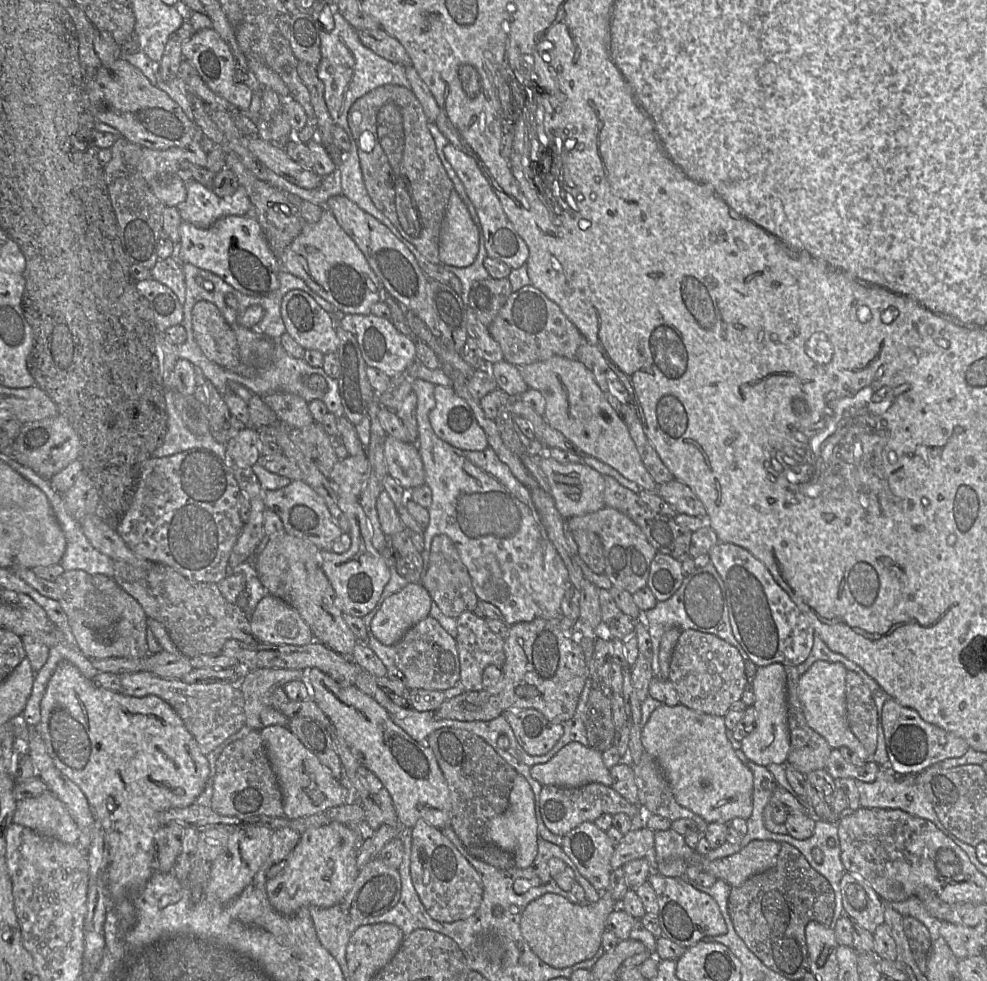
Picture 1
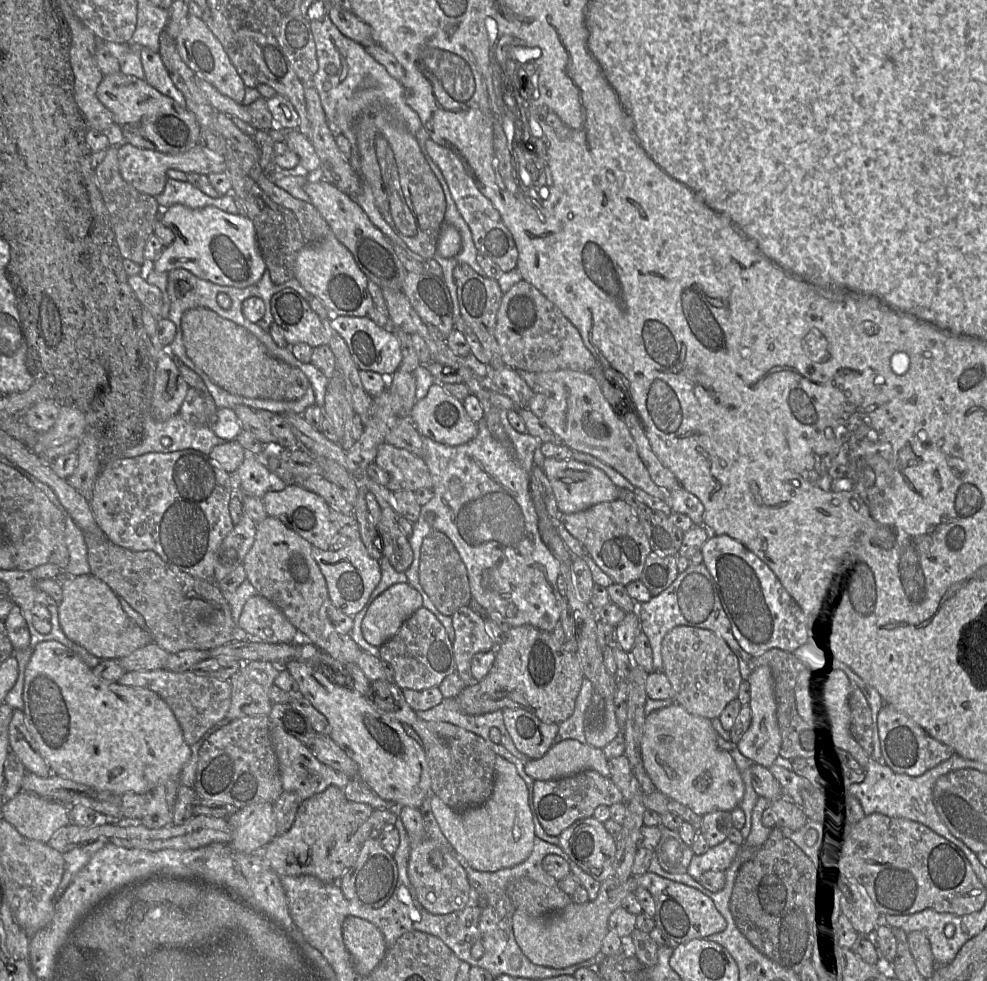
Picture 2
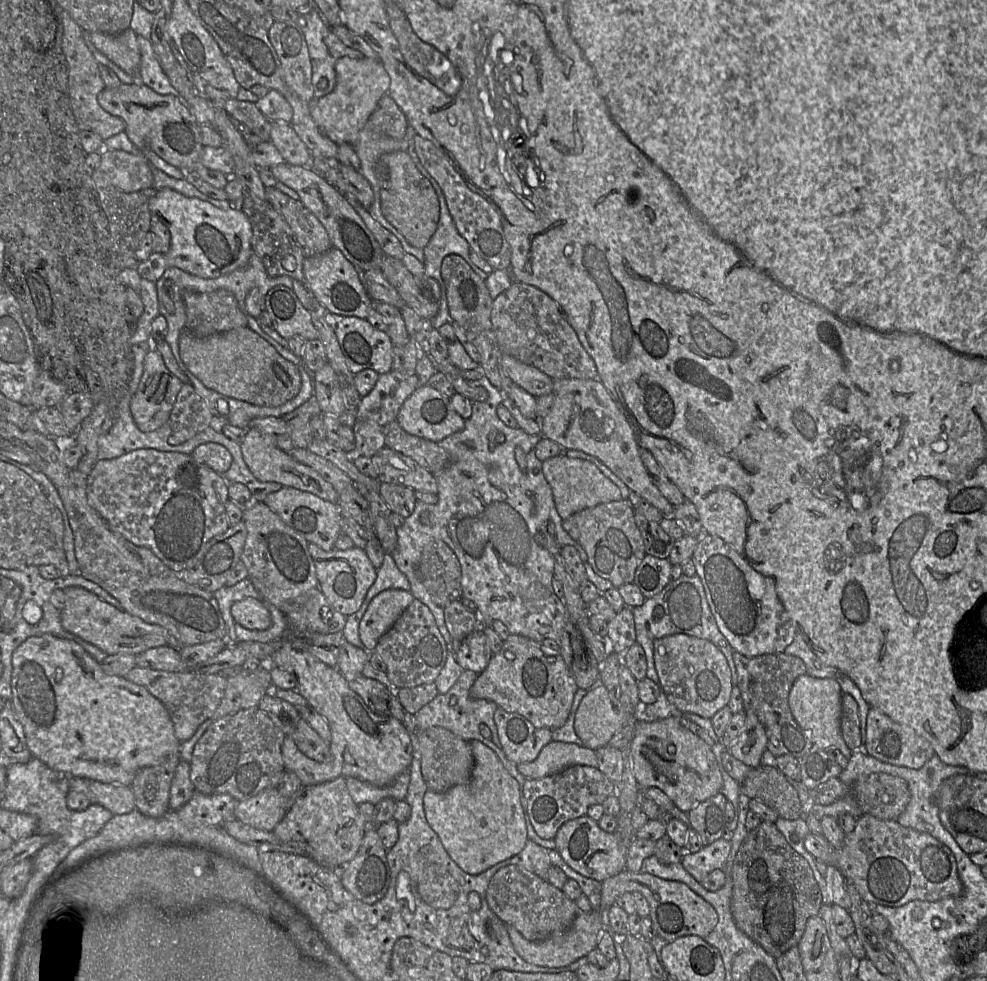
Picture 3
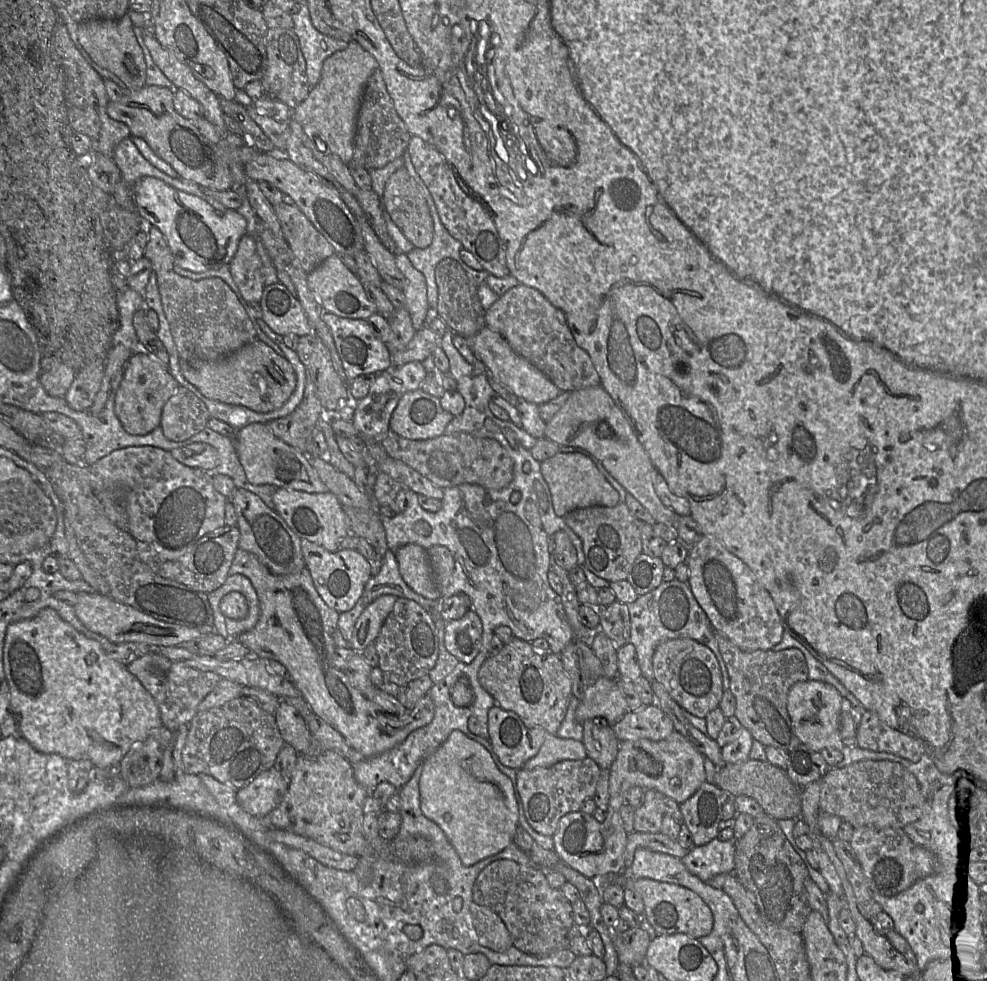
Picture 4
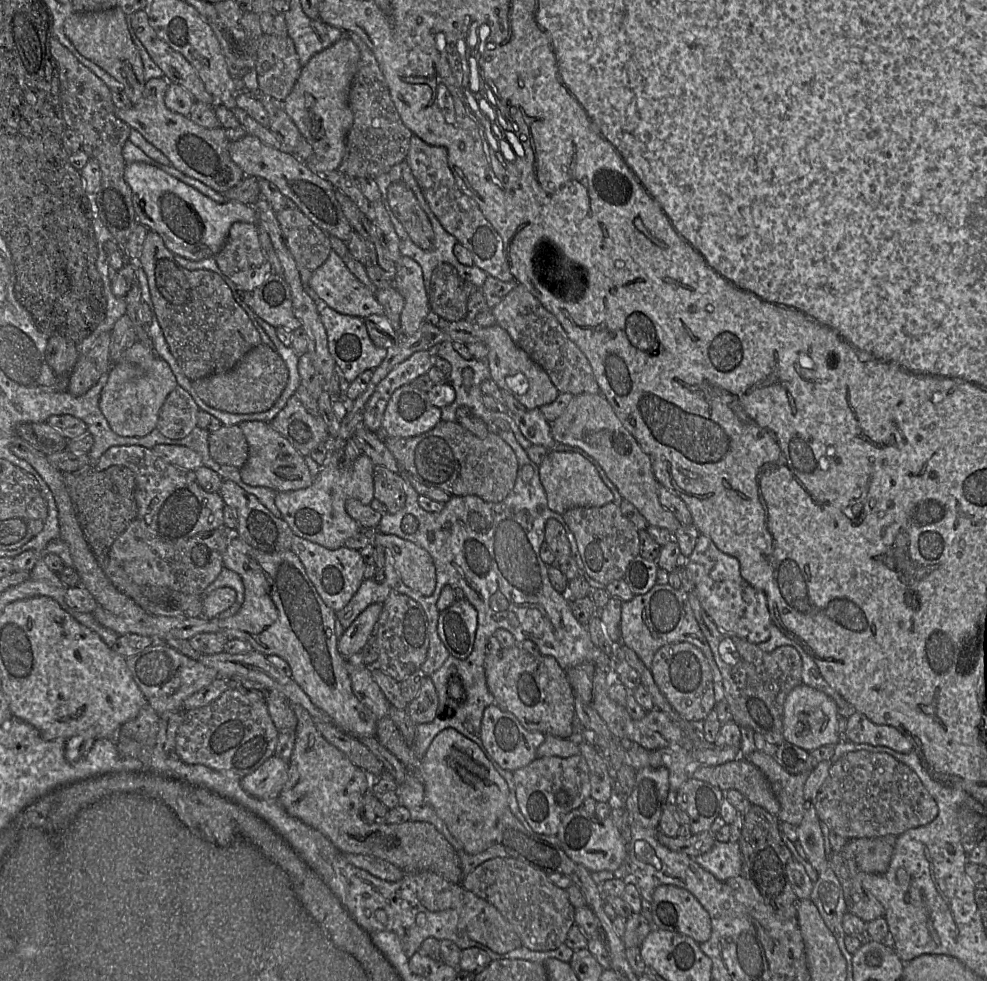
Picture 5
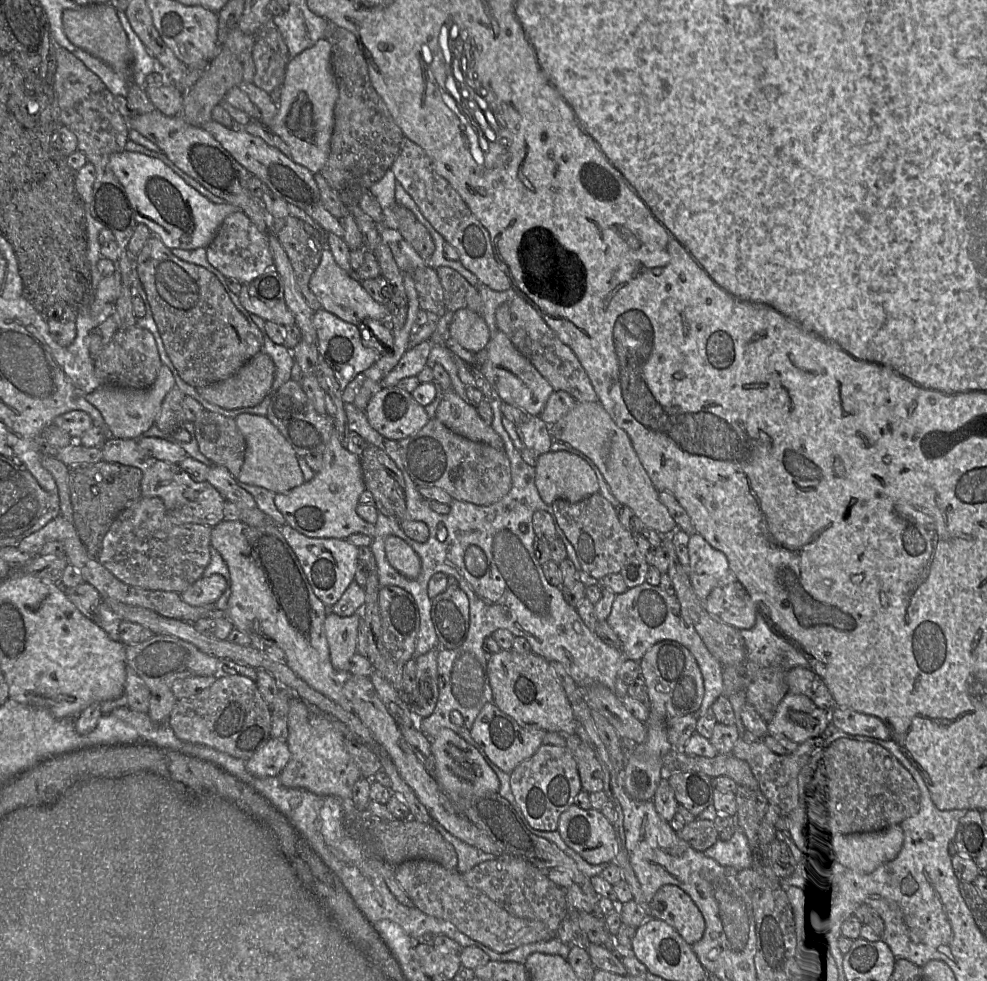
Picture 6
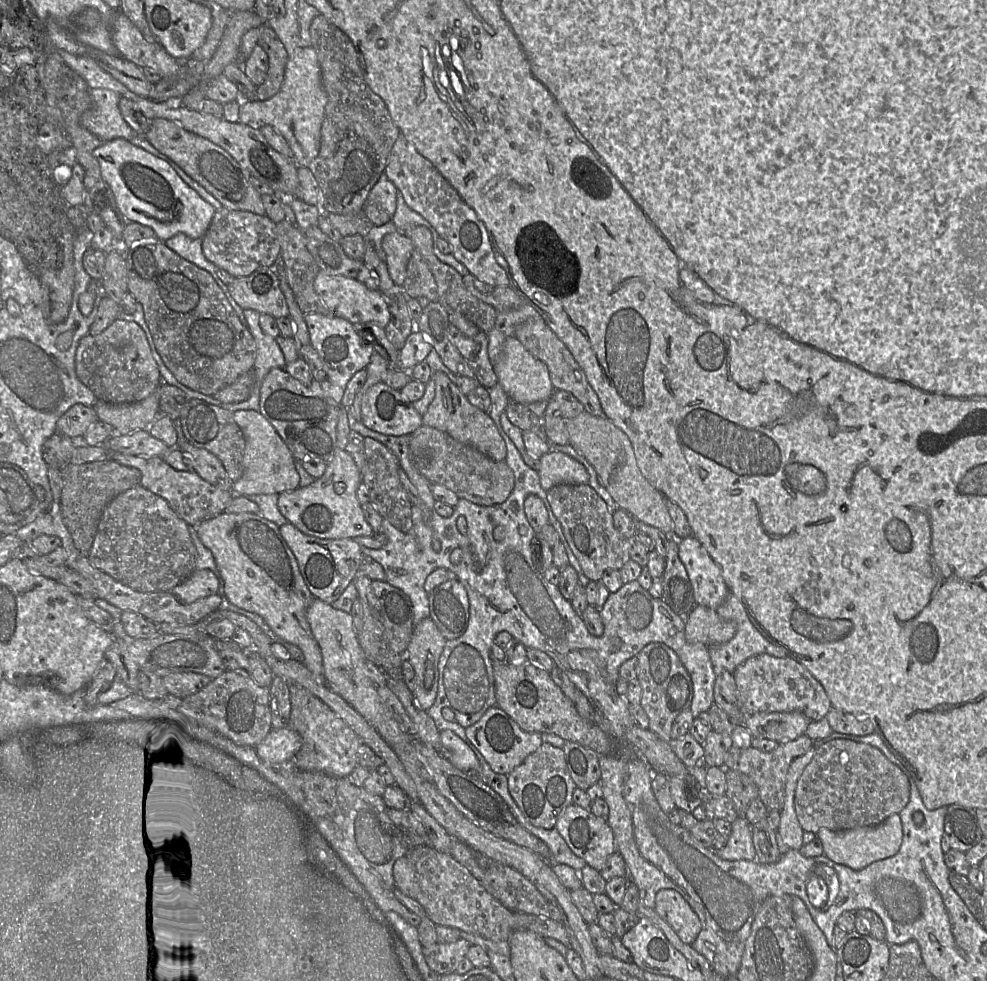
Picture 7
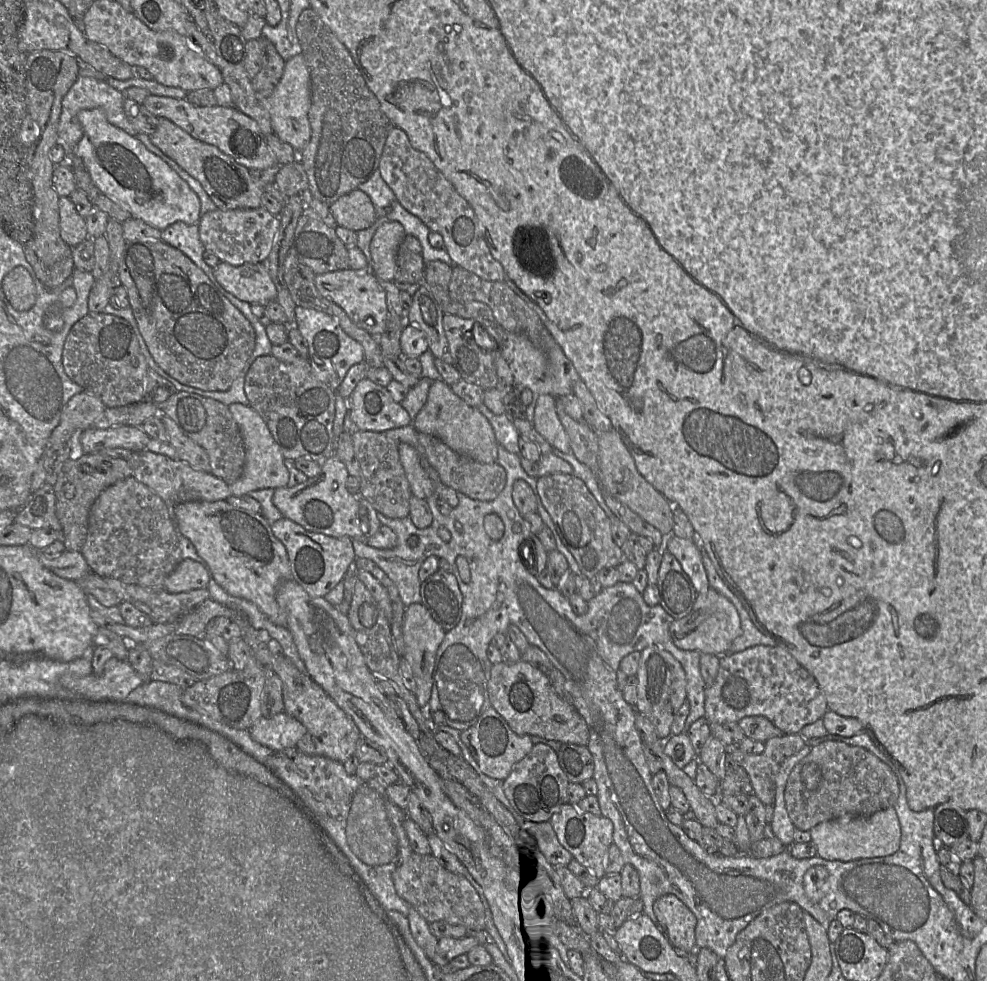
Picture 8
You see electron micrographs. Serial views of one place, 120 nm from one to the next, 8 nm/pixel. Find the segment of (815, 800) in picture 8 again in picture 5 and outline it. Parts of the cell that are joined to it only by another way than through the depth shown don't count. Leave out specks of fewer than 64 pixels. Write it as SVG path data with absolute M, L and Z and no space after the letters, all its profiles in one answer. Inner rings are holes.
M866 750L848 752L832 764L818 791L815 808L822 823L848 839L899 836L909 828L929 823L938 813L935 800L910 767L888 753Z

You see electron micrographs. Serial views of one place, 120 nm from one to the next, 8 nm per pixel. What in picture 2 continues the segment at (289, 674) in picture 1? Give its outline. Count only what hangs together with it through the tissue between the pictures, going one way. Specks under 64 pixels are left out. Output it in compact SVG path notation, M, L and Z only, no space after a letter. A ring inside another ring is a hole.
M248 661L229 679L231 705L228 720L247 716L268 716L272 703L269 690L282 666L268 661Z

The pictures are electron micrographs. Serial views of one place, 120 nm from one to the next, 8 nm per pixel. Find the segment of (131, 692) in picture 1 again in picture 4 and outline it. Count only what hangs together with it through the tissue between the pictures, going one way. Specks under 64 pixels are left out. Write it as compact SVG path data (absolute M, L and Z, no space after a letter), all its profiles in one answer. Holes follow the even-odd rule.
M151 648L148 653L129 663L126 668L151 694L159 709L162 724L171 732L176 732L182 725L190 723L198 713L197 708L200 702L221 679L216 673L203 672L172 662L155 648Z

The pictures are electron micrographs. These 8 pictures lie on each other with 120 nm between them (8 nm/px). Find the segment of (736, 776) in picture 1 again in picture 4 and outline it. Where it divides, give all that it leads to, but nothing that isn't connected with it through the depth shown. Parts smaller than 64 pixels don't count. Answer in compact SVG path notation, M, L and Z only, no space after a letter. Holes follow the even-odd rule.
M673 731L669 737L661 741L638 739L620 742L617 758L609 773L612 782L614 773L617 772L620 778L618 791L621 791L621 799L627 800L628 791L639 786L644 789L655 789L682 804L706 782L704 761L703 754L689 740L678 731Z

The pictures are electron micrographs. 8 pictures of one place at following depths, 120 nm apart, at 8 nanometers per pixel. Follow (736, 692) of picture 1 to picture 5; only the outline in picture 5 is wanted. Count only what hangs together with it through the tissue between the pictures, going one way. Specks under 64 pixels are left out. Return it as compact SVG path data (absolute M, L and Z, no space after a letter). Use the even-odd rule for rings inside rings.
M689 642L660 647L650 668L653 679L673 709L688 721L704 721L716 704L713 676L702 651Z

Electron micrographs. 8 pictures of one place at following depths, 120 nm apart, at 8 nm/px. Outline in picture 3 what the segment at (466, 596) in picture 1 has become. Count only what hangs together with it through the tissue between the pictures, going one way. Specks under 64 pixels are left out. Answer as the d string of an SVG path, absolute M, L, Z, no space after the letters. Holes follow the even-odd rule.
M435 539L425 545L418 571L423 585L438 606L444 608L463 597L459 560L442 540Z

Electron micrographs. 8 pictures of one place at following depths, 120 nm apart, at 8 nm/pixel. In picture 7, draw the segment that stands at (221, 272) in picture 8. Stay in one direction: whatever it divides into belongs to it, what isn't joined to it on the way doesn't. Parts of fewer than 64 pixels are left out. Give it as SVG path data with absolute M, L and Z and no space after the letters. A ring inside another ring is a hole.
M259 268L249 276L235 277L227 287L242 309L269 314L275 319L289 317L286 299L274 268Z

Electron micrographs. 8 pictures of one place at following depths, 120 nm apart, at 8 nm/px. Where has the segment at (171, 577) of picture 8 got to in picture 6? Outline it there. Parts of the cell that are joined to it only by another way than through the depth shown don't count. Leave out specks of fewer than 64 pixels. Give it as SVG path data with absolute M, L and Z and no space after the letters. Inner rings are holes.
M213 574L201 577L184 592L180 593L181 599L190 606L203 606L215 604L226 589L223 576Z

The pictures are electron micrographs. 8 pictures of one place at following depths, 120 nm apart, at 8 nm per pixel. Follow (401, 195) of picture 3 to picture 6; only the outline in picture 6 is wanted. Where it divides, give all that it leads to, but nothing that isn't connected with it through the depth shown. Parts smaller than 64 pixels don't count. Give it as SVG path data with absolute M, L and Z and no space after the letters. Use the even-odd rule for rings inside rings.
M395 205L395 215L399 222L399 232L423 259L431 257L435 250L434 240L426 227L421 224L408 208Z

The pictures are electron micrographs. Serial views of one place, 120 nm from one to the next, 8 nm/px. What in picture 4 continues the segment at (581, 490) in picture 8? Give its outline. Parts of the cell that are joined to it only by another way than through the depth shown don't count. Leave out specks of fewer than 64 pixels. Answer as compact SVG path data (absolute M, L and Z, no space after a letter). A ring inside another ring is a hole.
M625 503L614 507L592 506L572 510L565 523L582 541L585 563L590 572L608 581L626 580L636 558L642 553L641 523Z

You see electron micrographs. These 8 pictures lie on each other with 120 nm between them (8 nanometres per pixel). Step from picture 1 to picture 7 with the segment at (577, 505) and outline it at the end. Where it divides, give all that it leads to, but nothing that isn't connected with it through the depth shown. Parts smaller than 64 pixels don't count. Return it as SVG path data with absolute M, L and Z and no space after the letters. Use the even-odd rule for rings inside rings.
M549 451L540 458L538 471L540 485L548 491L558 484L588 484L585 467L572 457L557 451Z

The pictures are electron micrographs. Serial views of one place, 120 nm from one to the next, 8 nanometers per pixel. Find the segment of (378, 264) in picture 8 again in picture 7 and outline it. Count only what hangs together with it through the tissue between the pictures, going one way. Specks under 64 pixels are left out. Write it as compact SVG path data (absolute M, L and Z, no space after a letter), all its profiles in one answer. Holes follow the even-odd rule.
M397 231L386 234L381 244L390 277L397 286L402 286L406 278L407 264L415 247L406 235Z

